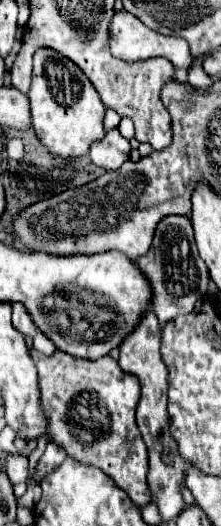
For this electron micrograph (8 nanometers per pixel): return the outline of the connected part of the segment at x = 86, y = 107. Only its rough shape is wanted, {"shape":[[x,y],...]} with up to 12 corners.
{"shape":[[35,54],[35,136],[83,156],[105,136],[105,106],[71,60]]}

